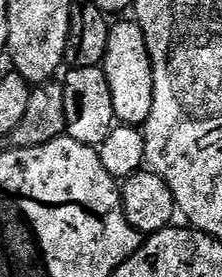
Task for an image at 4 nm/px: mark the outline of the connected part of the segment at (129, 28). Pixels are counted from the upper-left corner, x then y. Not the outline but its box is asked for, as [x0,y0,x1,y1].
[103,21,153,127]

